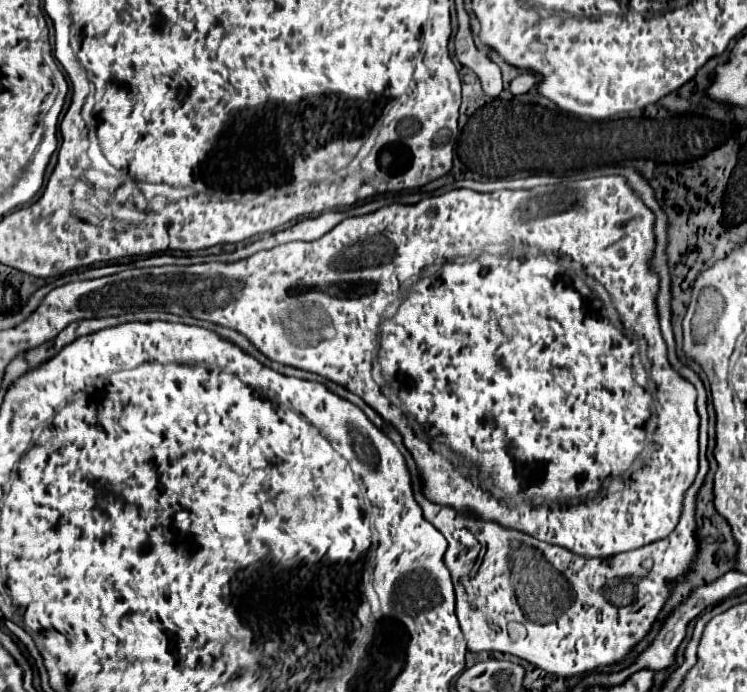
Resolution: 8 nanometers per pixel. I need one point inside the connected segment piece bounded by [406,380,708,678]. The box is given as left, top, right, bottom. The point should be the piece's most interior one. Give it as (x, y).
(574, 626)

